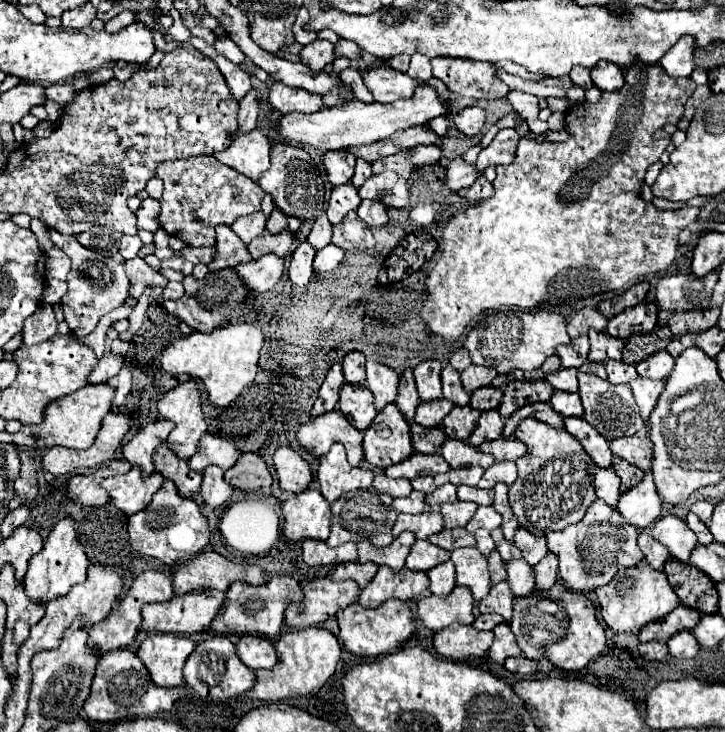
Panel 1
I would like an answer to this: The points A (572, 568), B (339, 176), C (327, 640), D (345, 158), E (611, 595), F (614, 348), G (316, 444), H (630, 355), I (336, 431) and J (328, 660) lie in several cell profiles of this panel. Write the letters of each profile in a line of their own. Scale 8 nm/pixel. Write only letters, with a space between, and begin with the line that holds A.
A
B D
C J
E
F
G I
H

